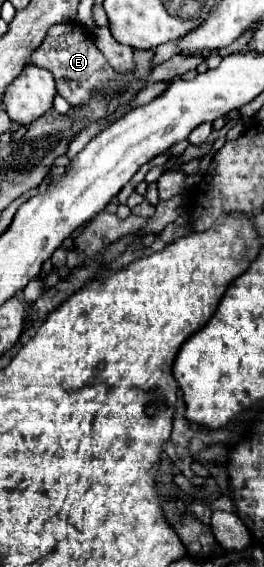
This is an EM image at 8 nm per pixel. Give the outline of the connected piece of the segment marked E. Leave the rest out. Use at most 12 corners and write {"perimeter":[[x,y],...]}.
{"perimeter":[[77,22],[55,24],[31,62],[83,106],[115,70]]}

